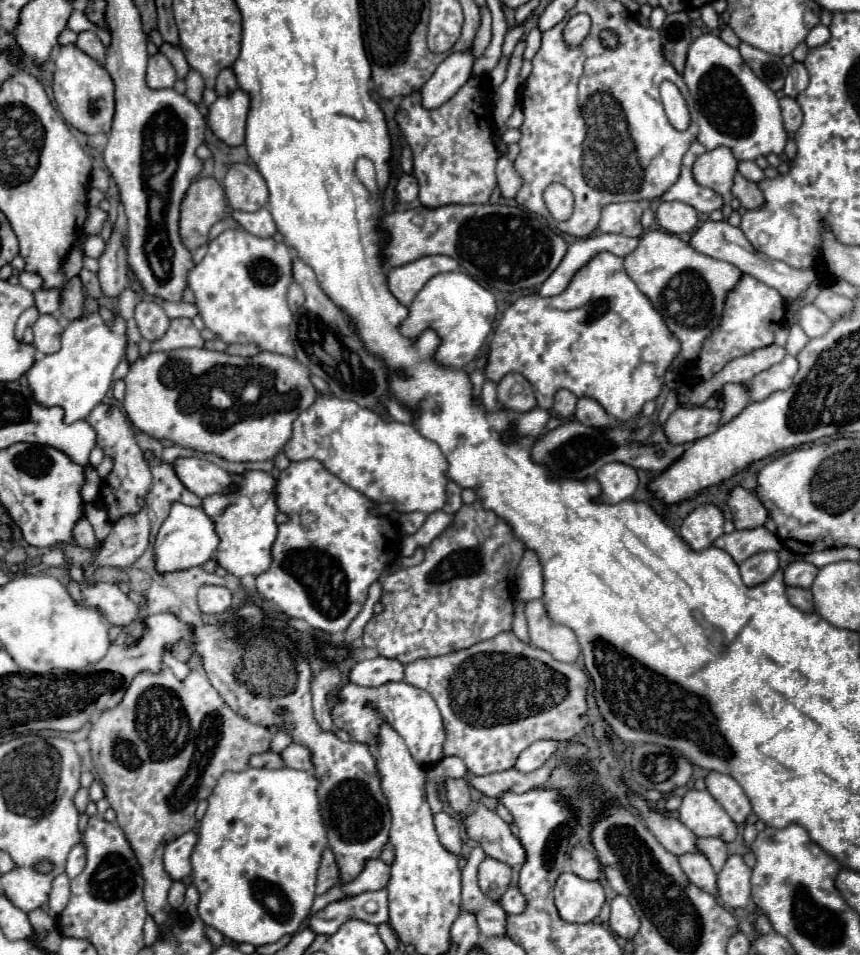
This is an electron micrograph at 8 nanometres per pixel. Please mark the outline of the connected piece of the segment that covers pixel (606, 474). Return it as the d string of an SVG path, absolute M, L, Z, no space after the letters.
M608 463L596 473L596 481L602 487L600 497L596 501L600 503L620 503L634 495L638 487L638 475L636 469L624 465L624 463Z

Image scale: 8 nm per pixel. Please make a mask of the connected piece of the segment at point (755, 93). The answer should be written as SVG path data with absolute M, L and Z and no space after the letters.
M704 33L692 41L682 75L698 111L698 141L708 151L716 145L726 145L738 161L754 161L770 153L784 153L788 133L782 125L778 97L752 73L738 49L724 43L716 33Z

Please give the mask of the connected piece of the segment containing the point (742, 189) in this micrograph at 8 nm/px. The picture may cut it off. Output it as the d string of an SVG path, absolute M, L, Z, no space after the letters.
M740 173L734 177L732 195L738 197L742 207L746 207L746 209L760 209L760 207L764 207L764 193L762 193L762 189L756 183L744 179Z

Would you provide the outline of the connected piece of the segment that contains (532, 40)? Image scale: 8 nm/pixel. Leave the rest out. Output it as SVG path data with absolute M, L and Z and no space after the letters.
M532 29L526 35L526 49L524 49L524 59L532 59L536 55L536 51L540 49L540 37L542 33L538 29Z

